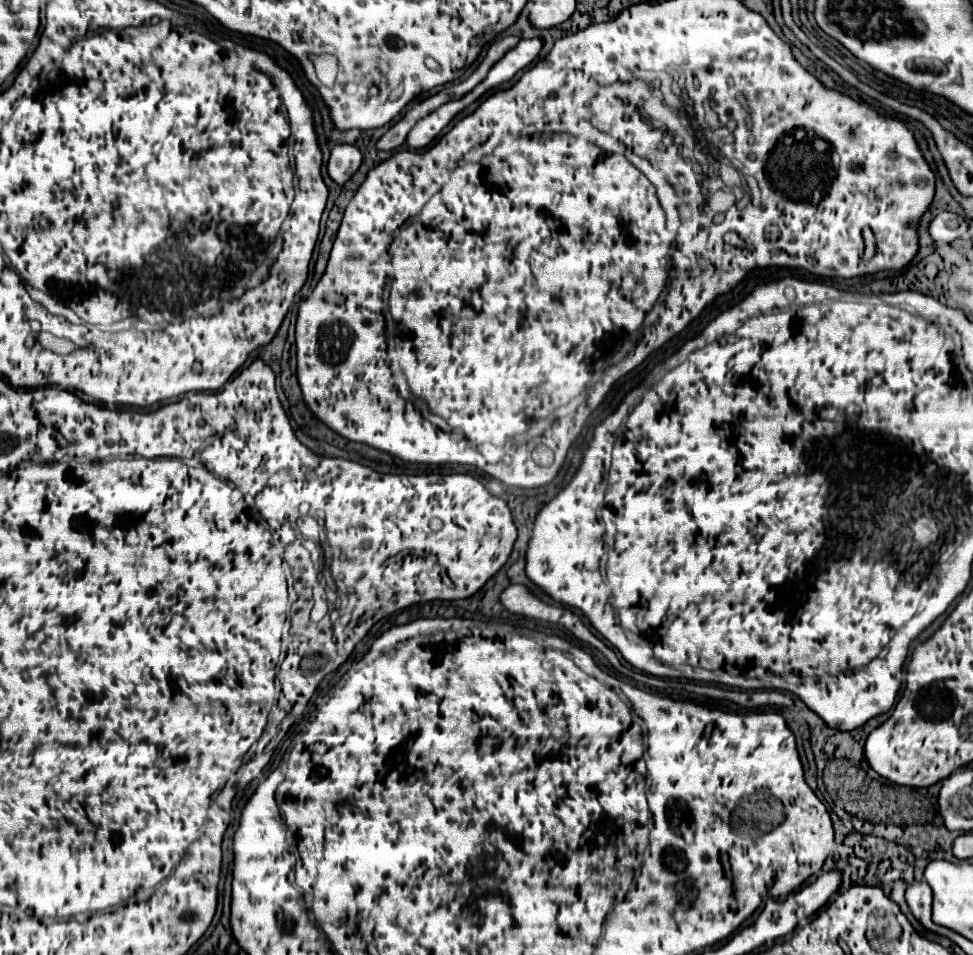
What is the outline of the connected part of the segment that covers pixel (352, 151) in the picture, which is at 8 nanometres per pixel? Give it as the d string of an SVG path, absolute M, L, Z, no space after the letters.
M337 144L337 146L333 146L329 162L327 162L329 176L339 186L343 186L357 172L357 168L361 166L361 158L363 156L361 156L361 152L355 144Z

